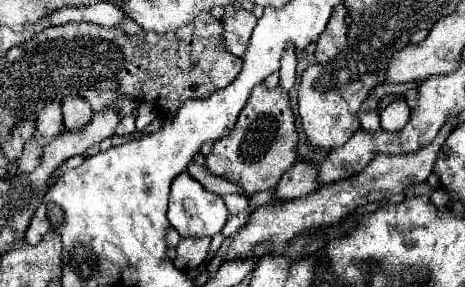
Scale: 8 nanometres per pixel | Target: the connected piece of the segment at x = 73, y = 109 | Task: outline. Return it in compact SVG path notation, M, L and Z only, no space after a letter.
M66 96L62 100L62 118L66 130L78 130L90 122L92 108L82 96Z

